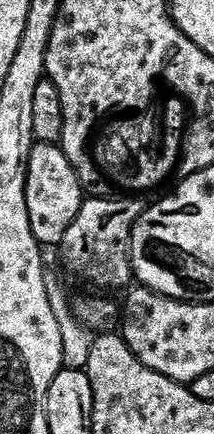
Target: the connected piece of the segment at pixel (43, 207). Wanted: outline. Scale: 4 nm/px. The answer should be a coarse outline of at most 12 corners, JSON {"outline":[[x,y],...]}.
{"outline":[[37,142],[25,177],[42,247],[75,220],[83,187],[60,145]]}

